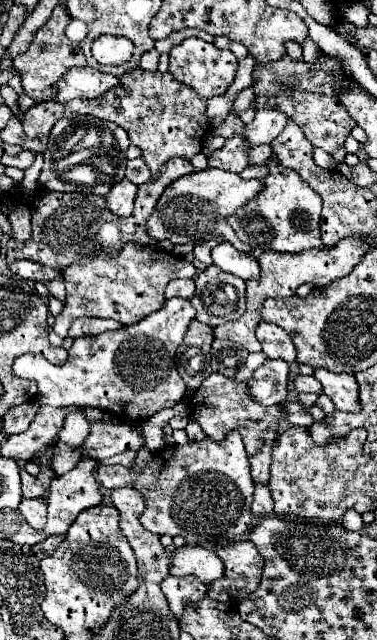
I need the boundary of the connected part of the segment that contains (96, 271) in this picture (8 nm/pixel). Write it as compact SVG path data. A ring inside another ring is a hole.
M128 242L128 246L122 248L122 252L116 258L102 256L94 260L74 262L70 264L62 276L66 282L66 302L64 310L56 316L56 322L52 330L66 338L70 324L76 318L112 318L118 320L124 326L136 324L148 314L156 312L160 306L164 306L164 288L174 278L190 278L196 274L196 268L186 262L182 256L174 256L164 250L152 250L152 248L138 248L138 244Z

